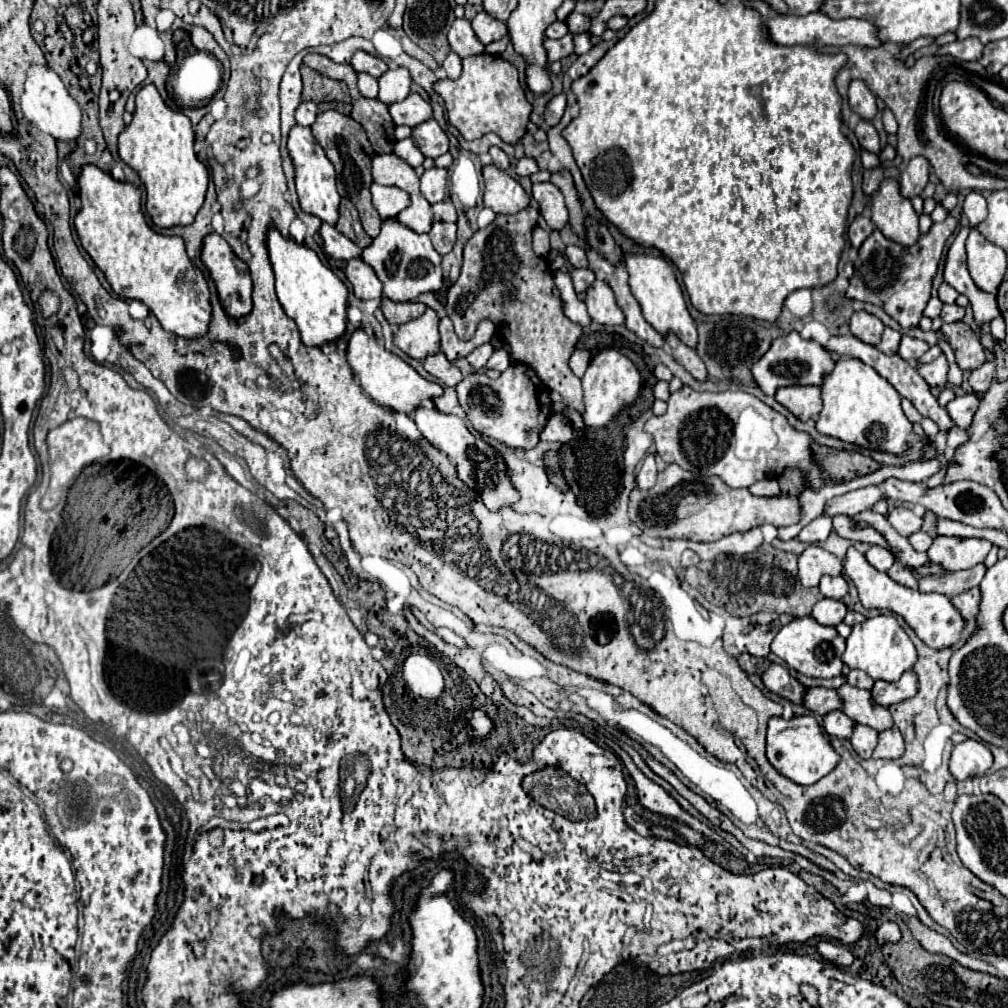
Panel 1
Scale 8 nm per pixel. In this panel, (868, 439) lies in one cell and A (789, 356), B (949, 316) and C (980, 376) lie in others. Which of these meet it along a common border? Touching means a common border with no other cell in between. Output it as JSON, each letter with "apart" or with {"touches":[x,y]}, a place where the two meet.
{"A":{"touches":[829,373]},"B":"apart","C":"apart"}

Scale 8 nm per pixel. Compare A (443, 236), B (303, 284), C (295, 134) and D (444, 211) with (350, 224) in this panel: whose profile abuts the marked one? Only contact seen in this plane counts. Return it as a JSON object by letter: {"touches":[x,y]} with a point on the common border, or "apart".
{"A":"apart","B":"apart","C":{"touches":[338,211]},"D":"apart"}

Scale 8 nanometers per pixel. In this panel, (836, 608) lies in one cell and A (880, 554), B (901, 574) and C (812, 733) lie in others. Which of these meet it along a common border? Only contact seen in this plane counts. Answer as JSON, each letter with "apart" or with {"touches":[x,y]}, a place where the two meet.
{"A":"apart","B":"apart","C":"apart"}

